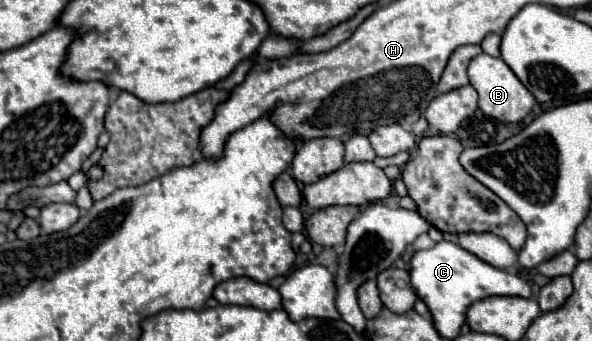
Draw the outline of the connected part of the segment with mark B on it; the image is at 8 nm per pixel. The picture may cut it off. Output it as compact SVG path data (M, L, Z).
M484 52L478 54L468 66L468 78L478 92L478 108L486 116L496 118L500 122L520 122L536 104L536 98L524 88L524 84L516 78L516 74L502 58L492 58Z

